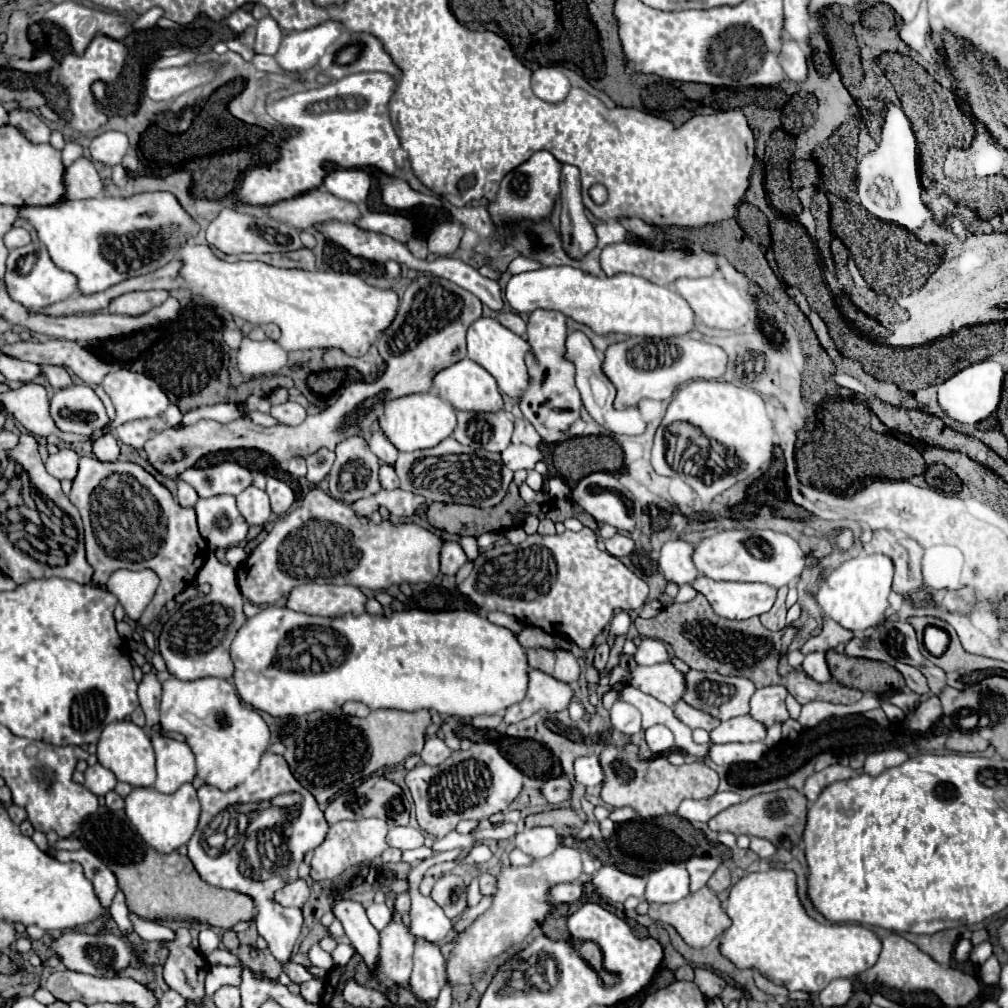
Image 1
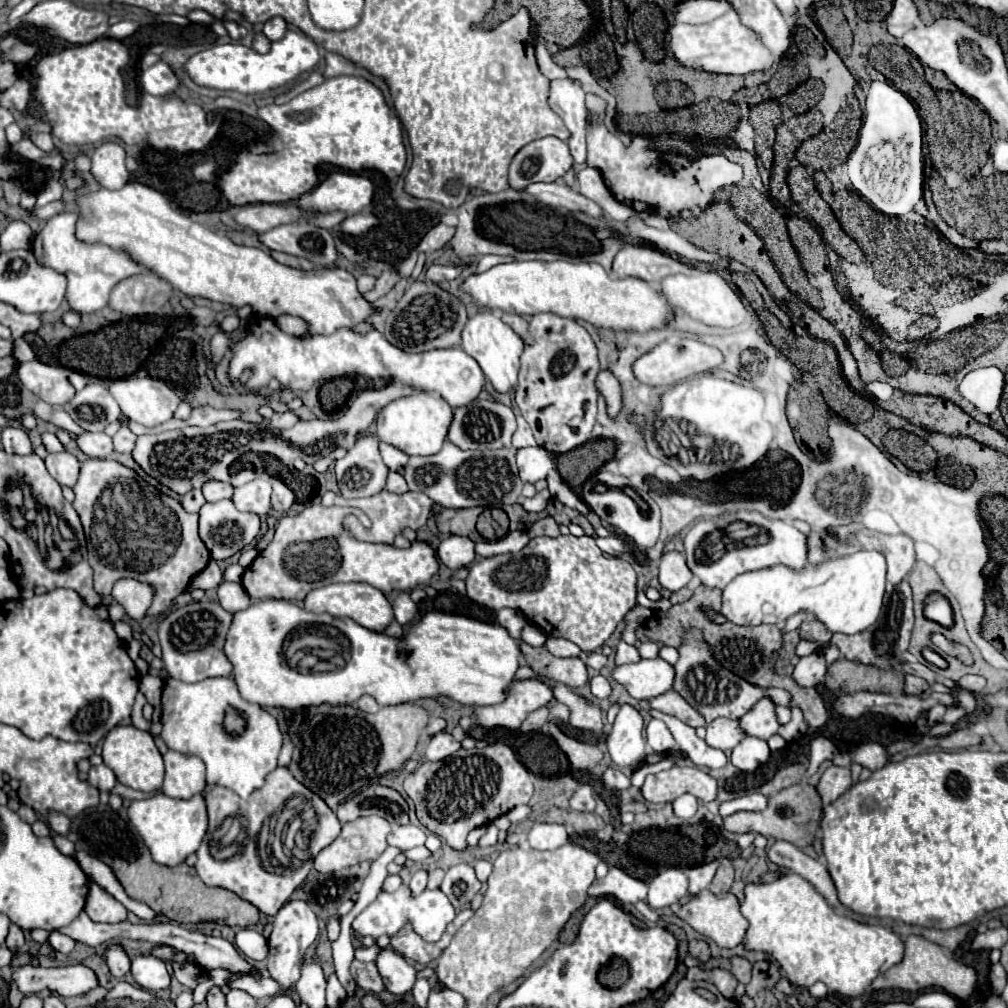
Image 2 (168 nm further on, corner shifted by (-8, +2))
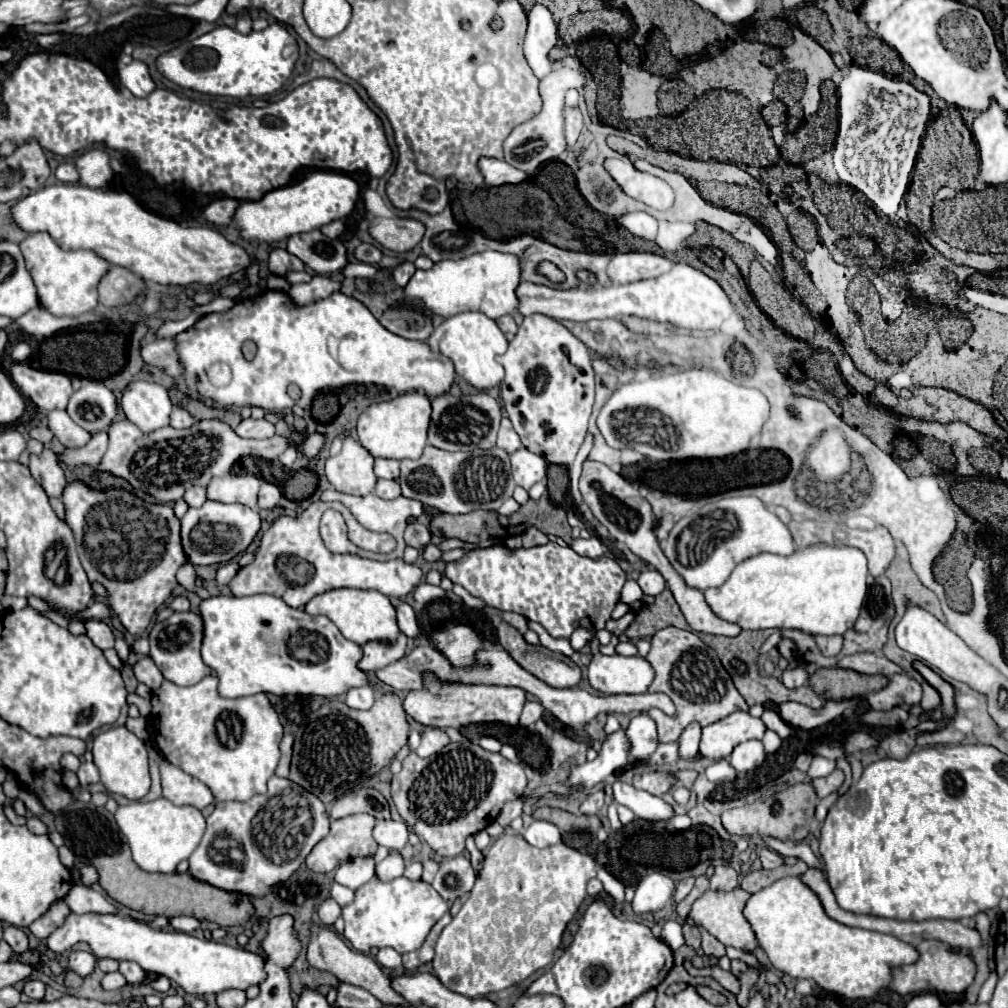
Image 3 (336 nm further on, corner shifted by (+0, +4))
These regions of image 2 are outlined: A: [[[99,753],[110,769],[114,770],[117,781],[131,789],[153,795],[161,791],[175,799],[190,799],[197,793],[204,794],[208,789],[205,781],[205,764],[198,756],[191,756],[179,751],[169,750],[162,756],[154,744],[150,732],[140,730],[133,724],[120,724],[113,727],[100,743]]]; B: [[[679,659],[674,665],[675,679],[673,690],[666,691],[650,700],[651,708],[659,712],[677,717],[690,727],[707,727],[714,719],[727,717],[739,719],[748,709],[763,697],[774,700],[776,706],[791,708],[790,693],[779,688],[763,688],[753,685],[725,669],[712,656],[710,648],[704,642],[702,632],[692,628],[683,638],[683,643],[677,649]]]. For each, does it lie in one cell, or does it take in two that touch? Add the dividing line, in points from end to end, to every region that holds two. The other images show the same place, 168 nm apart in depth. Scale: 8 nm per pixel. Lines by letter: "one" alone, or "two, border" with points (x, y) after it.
A: two, border (163, 756), (164, 775), (160, 790)
B: two, border (672, 690), (678, 692), (707, 722)

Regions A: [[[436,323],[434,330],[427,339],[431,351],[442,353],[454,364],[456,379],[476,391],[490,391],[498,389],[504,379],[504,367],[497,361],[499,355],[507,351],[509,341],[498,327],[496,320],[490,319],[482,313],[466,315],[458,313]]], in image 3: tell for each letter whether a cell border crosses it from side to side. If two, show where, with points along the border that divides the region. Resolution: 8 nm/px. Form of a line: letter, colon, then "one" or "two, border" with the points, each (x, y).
A: one

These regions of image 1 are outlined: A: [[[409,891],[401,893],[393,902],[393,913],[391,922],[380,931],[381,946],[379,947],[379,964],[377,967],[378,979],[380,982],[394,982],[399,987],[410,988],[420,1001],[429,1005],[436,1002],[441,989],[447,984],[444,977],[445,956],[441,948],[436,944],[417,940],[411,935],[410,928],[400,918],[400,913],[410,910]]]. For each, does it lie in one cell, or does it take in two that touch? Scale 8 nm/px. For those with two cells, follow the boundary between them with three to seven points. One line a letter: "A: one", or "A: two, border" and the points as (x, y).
A: two, border (416, 939), (412, 953), (409, 987)

